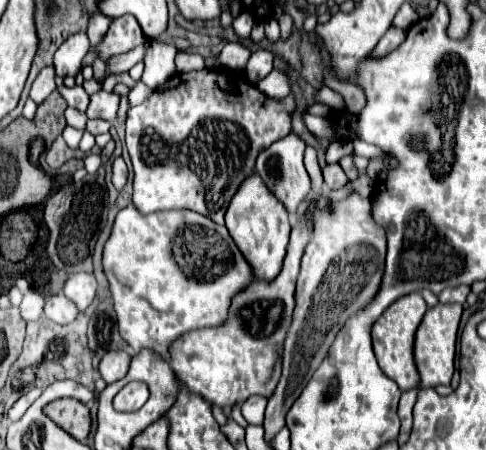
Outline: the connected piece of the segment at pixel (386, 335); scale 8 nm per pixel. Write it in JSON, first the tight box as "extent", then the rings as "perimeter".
{"extent":[372,292,426,390],"perimeter":[[[412,292],[408,296],[398,298],[392,306],[386,308],[386,312],[380,314],[380,318],[372,324],[372,346],[374,346],[374,354],[378,358],[378,364],[382,368],[382,372],[392,378],[400,390],[410,390],[418,384],[418,372],[414,366],[414,356],[412,356],[412,346],[414,346],[414,332],[426,312],[426,302],[418,292]]]}

